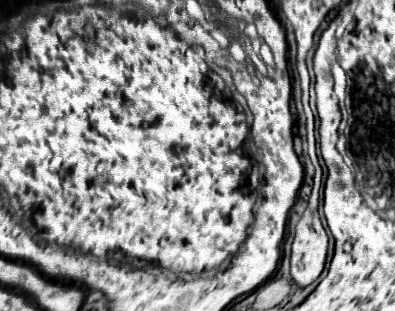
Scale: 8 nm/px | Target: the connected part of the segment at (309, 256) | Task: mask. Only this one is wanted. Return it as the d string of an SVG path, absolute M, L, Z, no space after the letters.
M320 166L316 170L318 170L316 184L312 188L308 206L296 224L296 236L292 244L290 274L298 286L308 286L320 276L320 272L324 270L326 250L328 250L328 234L322 228L318 214L318 188L320 188L318 180L322 176L322 170Z

